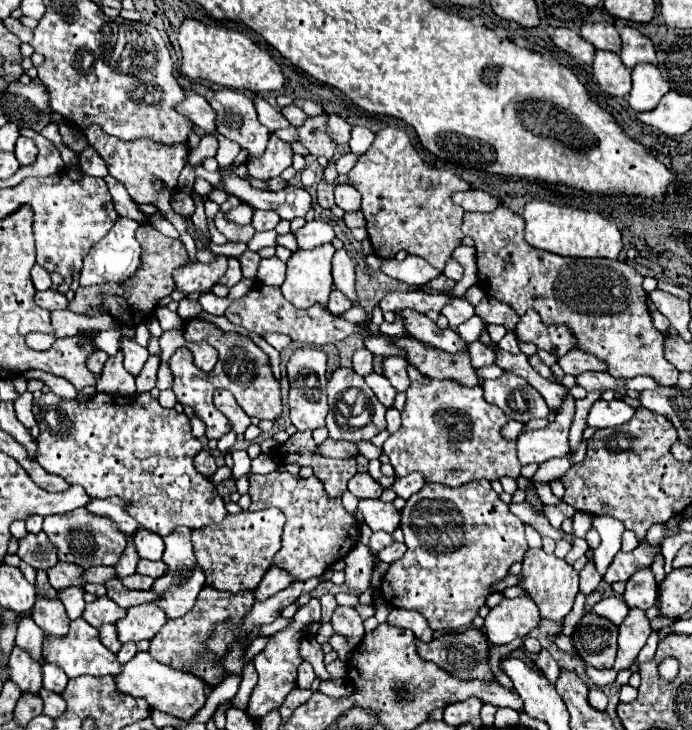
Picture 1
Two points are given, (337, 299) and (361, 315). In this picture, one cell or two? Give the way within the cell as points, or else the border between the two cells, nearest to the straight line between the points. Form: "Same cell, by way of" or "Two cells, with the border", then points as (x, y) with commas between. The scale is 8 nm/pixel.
Two cells, with the border (339, 315), (342, 315), (346, 311), (350, 310), (353, 307), (353, 305)

